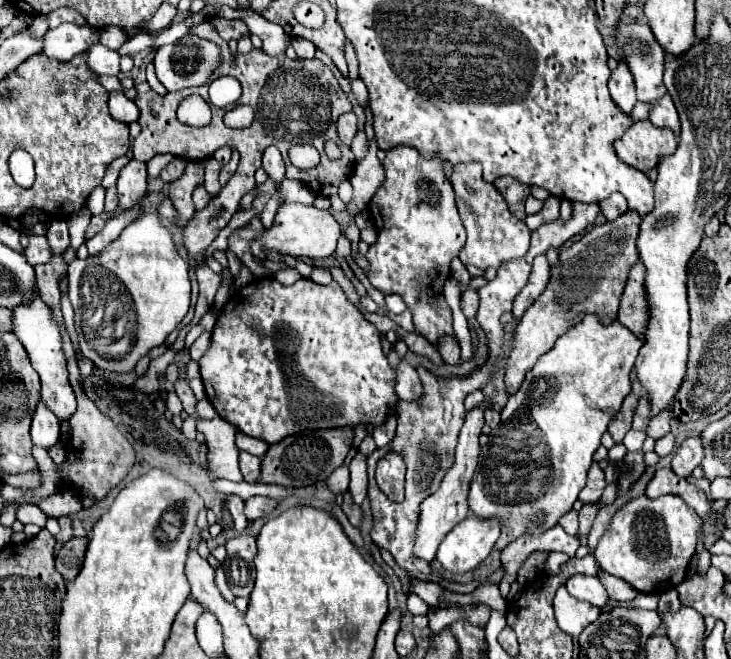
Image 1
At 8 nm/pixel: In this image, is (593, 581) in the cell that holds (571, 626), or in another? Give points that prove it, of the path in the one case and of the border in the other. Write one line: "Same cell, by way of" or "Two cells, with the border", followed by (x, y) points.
Two cells, with the border (565, 584), (573, 598), (588, 602), (602, 609)

